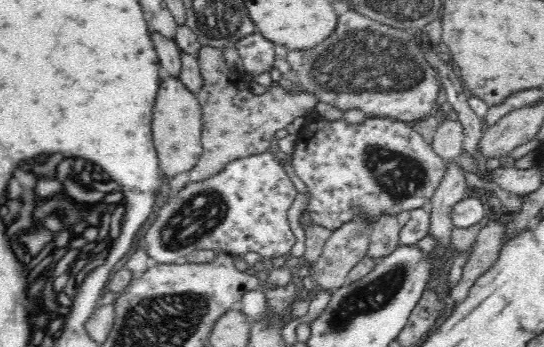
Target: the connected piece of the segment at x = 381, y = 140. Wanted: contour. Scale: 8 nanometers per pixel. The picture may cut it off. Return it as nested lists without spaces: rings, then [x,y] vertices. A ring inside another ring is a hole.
[[[369,117],[363,123],[351,124],[344,118],[335,121],[321,118],[314,123],[305,123],[296,134],[291,173],[297,175],[311,192],[306,210],[309,220],[330,230],[341,227],[355,214],[361,219],[368,217],[373,223],[383,212],[406,214],[409,210],[427,207],[447,173],[448,161],[439,157],[432,145],[407,122]]]

